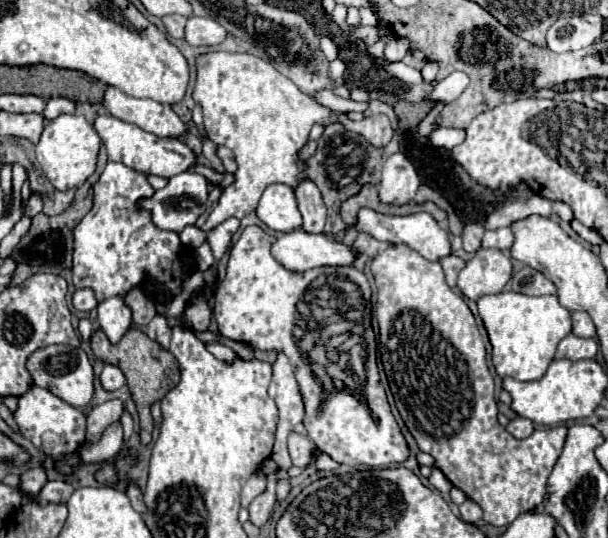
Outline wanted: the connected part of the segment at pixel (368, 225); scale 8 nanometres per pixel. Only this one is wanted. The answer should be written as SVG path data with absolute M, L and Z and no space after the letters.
M361 208L359 210L359 218L355 224L357 230L367 232L371 236L375 236L377 240L385 240L389 244L407 244L413 250L417 250L423 258L437 262L445 256L451 254L451 244L449 244L449 232L443 230L431 214L427 212L417 212L417 214L409 214L409 216L385 216L385 214L377 214L375 210L369 208Z

